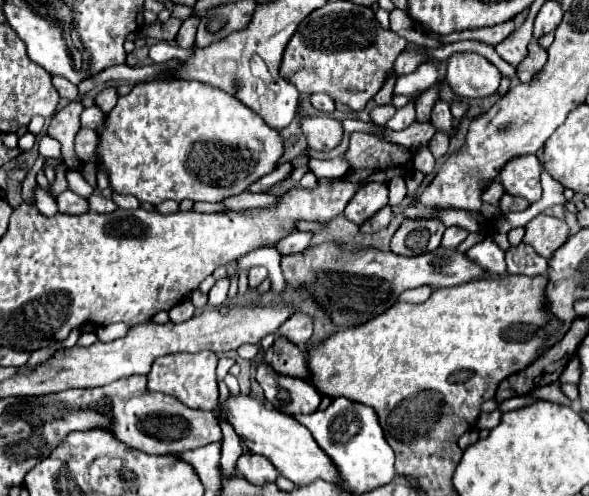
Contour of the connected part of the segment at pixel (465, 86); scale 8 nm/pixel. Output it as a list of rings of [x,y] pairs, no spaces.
[[[457,52],[447,60],[447,84],[461,98],[485,98],[497,92],[501,74],[475,52]]]

